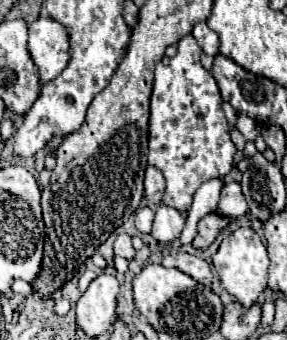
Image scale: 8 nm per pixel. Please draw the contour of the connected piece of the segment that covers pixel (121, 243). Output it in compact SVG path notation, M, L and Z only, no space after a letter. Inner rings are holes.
M118 234L118 236L116 236L114 254L116 254L116 256L122 256L122 258L126 258L126 260L132 260L132 258L134 258L134 248L132 248L132 242L130 242L130 236L128 236L128 234Z

